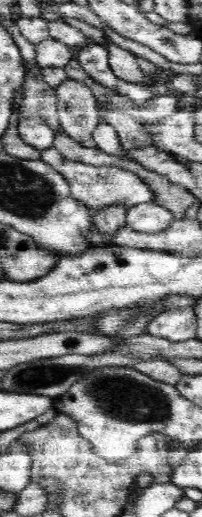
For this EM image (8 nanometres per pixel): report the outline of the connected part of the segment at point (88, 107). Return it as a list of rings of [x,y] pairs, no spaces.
[[[70,78],[55,89],[60,127],[68,136],[80,142],[81,146],[96,149],[93,132],[102,120],[102,114],[98,111],[98,101],[92,90],[84,83]]]

